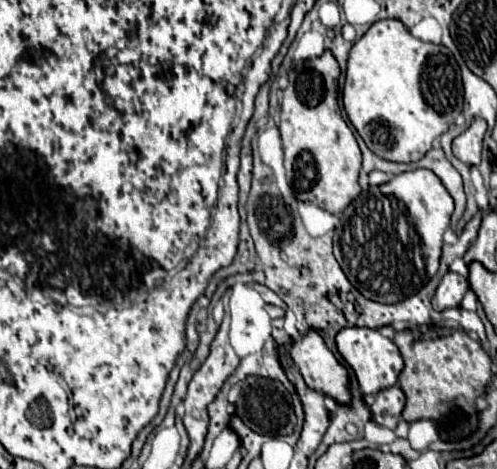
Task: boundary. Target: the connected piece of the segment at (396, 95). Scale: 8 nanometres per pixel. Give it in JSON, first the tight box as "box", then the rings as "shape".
{"box":[343,19,463,163],"shape":[[[383,19],[373,23],[349,51],[343,105],[353,127],[377,157],[401,163],[419,161],[419,157],[431,149],[433,139],[445,133],[463,109],[461,71],[453,53],[445,45],[420,41],[399,19]]]}

